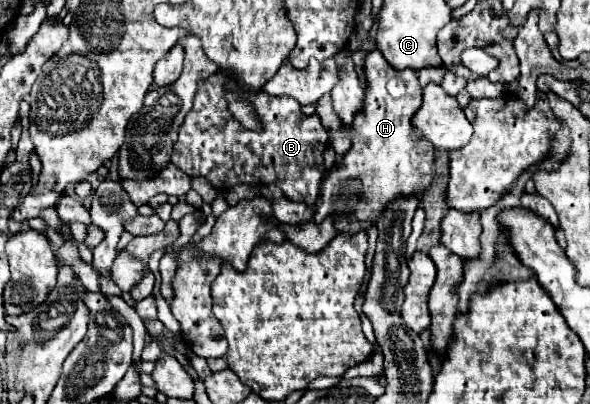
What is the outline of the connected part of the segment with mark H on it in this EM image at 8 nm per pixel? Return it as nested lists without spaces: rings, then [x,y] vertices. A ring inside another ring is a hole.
[[[371,51],[363,61],[363,75],[367,79],[365,89],[365,101],[363,107],[355,113],[353,119],[353,147],[343,157],[343,163],[339,163],[333,171],[327,173],[321,195],[315,211],[315,221],[333,215],[335,225],[339,231],[357,231],[367,229],[369,223],[377,223],[377,217],[381,215],[381,209],[393,199],[397,199],[401,193],[423,193],[435,175],[435,163],[433,163],[433,145],[421,137],[411,125],[411,119],[415,111],[421,107],[421,85],[417,79],[417,73],[413,69],[397,71],[393,69],[385,57],[381,57],[381,51]]]

